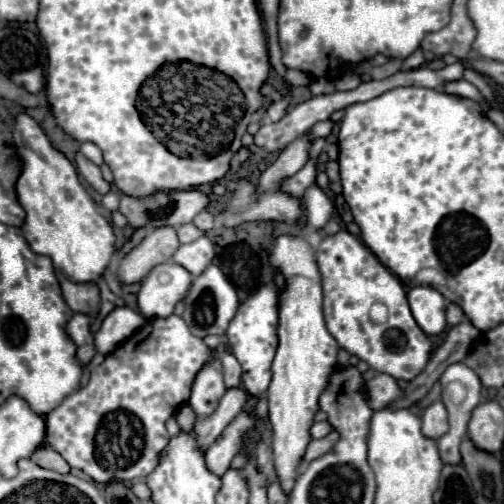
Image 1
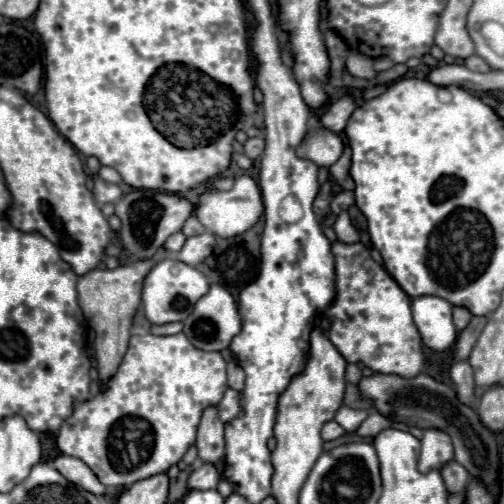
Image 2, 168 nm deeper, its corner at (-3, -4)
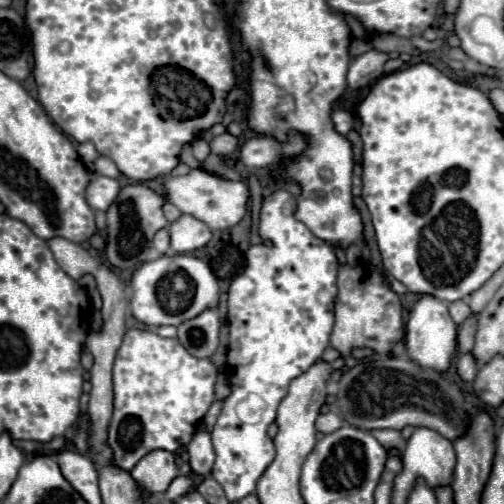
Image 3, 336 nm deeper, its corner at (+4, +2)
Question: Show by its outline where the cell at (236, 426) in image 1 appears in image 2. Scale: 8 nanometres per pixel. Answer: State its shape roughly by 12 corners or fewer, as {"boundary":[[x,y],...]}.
{"boundary":[[200,464],[188,478],[188,490],[216,488],[222,478],[218,464]]}

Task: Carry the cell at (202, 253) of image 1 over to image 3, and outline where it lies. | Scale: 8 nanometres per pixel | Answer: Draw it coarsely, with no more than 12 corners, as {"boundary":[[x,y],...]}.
{"boundary":[[191,214],[167,226],[171,248],[187,254],[211,240],[211,230]]}

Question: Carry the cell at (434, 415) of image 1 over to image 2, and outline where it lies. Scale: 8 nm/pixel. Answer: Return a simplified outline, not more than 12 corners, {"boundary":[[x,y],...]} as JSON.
{"boundary":[[424,430],[418,470],[442,468],[454,458],[450,436]]}

